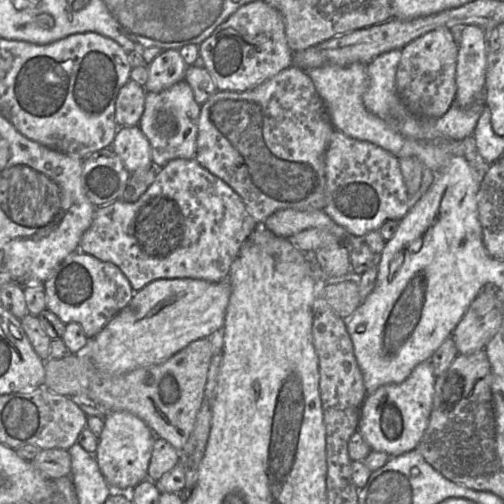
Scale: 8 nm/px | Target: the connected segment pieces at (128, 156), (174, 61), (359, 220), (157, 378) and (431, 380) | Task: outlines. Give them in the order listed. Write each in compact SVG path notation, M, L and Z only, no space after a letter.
M139 126L119 127L110 148L131 174L152 165L150 142Z
M163 50L148 65L146 92L159 93L183 81L188 65L177 50Z
M334 129L325 155L325 206L323 211L356 238L378 231L388 220L400 221L410 210L410 195L399 159L369 142L351 138Z
M200 338L177 352L164 363L137 368L127 373L111 375L101 371L88 355L69 354L61 359L44 362L45 380L43 387L51 392L71 398L76 404L91 403L105 411L125 411L140 418L156 437L169 442L177 451L183 449L192 433L197 413L204 397L208 370L213 356L209 338Z
M430 359L419 363L399 384L386 384L366 395L358 431L372 450L398 456L416 449L429 424L436 376Z

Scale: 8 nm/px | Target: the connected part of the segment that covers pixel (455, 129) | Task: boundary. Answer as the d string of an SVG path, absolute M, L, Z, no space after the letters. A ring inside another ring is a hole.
M394 49L382 53L368 65L369 85L363 95L363 103L368 111L386 121L403 136L418 140L460 140L474 134L477 122L486 107L484 99L477 101L468 108L461 108L453 103L450 109L440 118L422 119L408 112L396 90L396 71L401 59L402 49Z

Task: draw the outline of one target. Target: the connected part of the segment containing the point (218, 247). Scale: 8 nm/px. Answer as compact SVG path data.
M174 159L158 168L154 182L135 202L116 200L97 207L79 251L116 265L136 292L158 279L191 278L212 283L228 279L231 265L247 237L258 227L242 198L194 159Z

